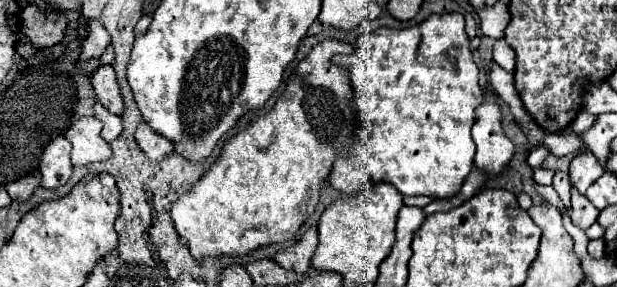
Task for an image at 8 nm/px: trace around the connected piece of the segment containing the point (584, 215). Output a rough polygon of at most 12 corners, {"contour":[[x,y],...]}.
{"contour":[[572,189],[570,219],[578,229],[588,229],[598,209],[586,195]]}

